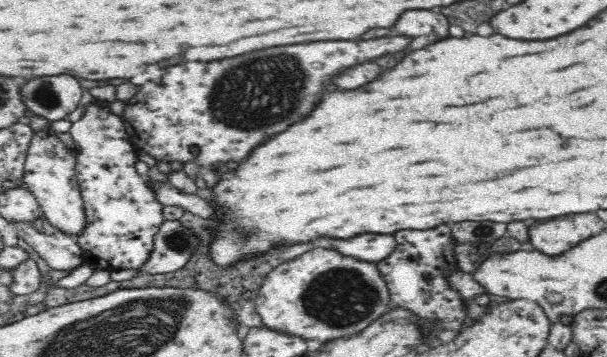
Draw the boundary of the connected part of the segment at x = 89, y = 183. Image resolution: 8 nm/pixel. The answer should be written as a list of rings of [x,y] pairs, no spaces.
[[[93,100],[79,122],[71,126],[73,142],[79,148],[77,154],[77,178],[83,192],[87,230],[77,238],[83,248],[85,266],[97,270],[141,270],[155,250],[155,236],[167,222],[163,218],[163,204],[159,202],[149,178],[143,178],[135,170],[139,152],[129,142],[127,126],[121,116],[109,112],[109,102]]]

